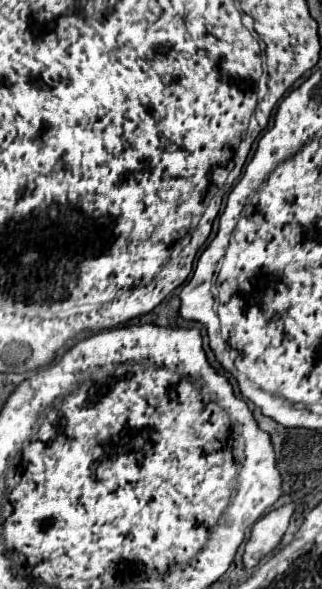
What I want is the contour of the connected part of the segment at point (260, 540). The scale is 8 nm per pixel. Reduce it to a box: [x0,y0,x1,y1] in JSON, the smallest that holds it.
[244,503,296,569]

